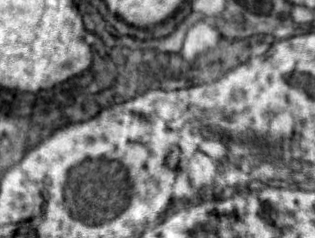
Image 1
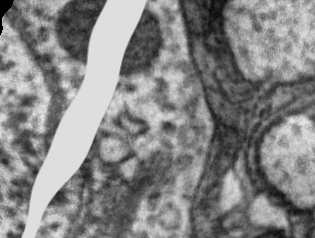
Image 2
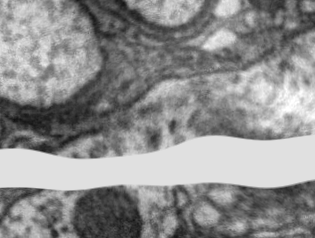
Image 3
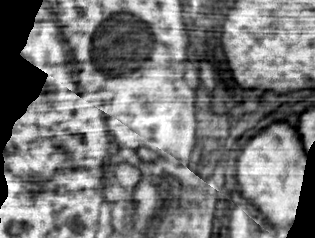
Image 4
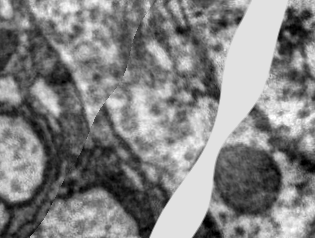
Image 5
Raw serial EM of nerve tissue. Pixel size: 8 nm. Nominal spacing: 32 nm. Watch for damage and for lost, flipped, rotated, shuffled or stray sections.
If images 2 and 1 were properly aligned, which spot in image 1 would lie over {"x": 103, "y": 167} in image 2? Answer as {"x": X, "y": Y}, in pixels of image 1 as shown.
{"x": 221, "y": 171}

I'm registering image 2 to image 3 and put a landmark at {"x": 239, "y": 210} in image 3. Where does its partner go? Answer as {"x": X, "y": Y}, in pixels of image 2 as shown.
{"x": 115, "y": 178}

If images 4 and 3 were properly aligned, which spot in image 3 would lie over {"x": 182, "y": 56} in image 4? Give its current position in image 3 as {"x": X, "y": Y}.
{"x": 99, "y": 136}

